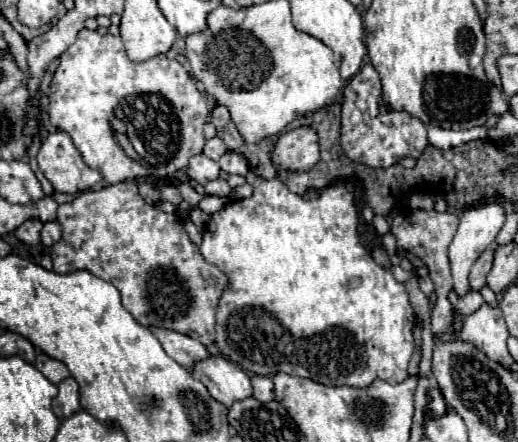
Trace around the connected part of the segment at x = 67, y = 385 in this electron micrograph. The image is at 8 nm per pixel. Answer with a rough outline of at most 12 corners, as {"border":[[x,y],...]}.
{"border":[[74,377],[58,383],[52,401],[62,421],[80,411],[78,383]]}

